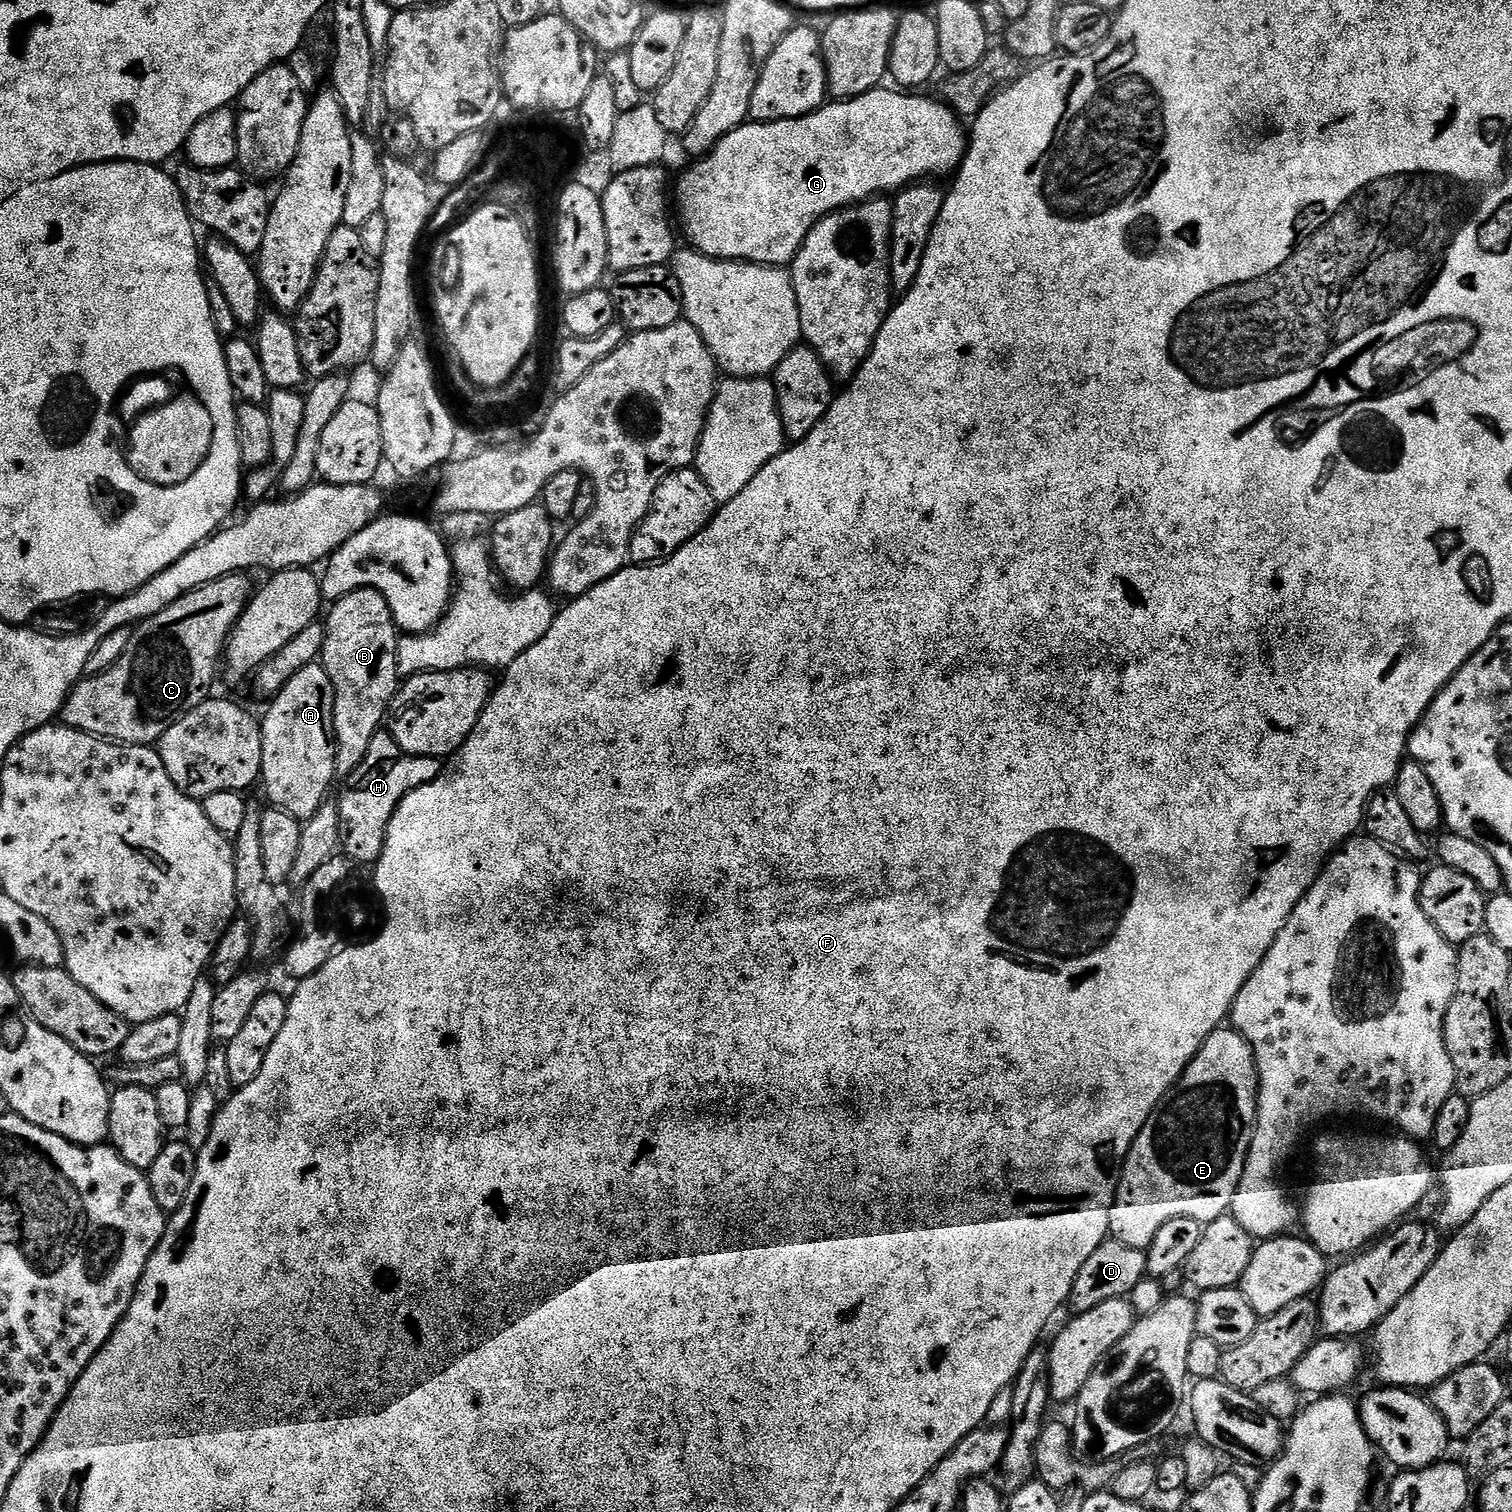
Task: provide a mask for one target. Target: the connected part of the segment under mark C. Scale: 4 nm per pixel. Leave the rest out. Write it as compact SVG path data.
M233 574L206 586L198 586L198 590L190 590L190 594L178 598L174 606L162 610L162 614L154 614L154 618L135 625L126 650L122 650L122 658L118 658L110 670L82 678L74 685L59 714L64 727L117 744L152 746L160 741L162 734L166 734L166 730L170 730L178 718L209 699L211 692L208 691L216 680L216 667L219 664L221 667L232 627L254 595L254 587L248 578L244 574Z

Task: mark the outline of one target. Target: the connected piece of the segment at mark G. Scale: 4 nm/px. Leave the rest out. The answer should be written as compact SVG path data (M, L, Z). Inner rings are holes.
M881 86L879 88L872 88L866 94L861 96L855 96L852 100L842 100L839 102L825 103L824 107L818 109L817 112L811 112L809 116L799 116L793 120L769 120L767 122L745 122L740 128L736 128L730 134L726 134L726 138L722 138L722 142L718 142L718 146L714 146L714 150L708 153L707 156L697 159L693 168L688 168L684 172L684 177L680 181L675 181L674 184L674 208L680 211L680 220L684 223L684 232L688 235L688 240L693 249L697 252L701 252L704 256L712 256L715 260L743 260L745 262L751 262L754 264L767 264L769 266L788 266L791 265L792 259L798 254L798 250L802 246L804 239L810 234L810 230L815 224L824 216L829 216L831 212L836 212L840 208L848 208L851 204L859 204L861 200L870 200L879 197L881 194L895 194L900 191L901 188L908 187L909 184L917 182L927 181L929 178L940 178L936 176L948 176L951 177L953 173L959 169L960 164L964 160L964 154L968 150L969 137L966 135L965 125L962 123L961 117L949 108L942 99L935 98L931 100L928 96L920 96L924 94L909 94L904 90L895 90L891 92L887 86Z

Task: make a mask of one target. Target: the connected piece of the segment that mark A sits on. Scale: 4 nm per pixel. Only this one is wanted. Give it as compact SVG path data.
M317 662L298 670L278 695L271 697L268 713L262 716L260 733L262 734L262 788L268 795L268 804L280 808L295 820L306 821L314 818L318 810L329 799L328 791L332 780L337 779L334 758L336 757L336 739L334 738L334 686L326 674L323 663Z

